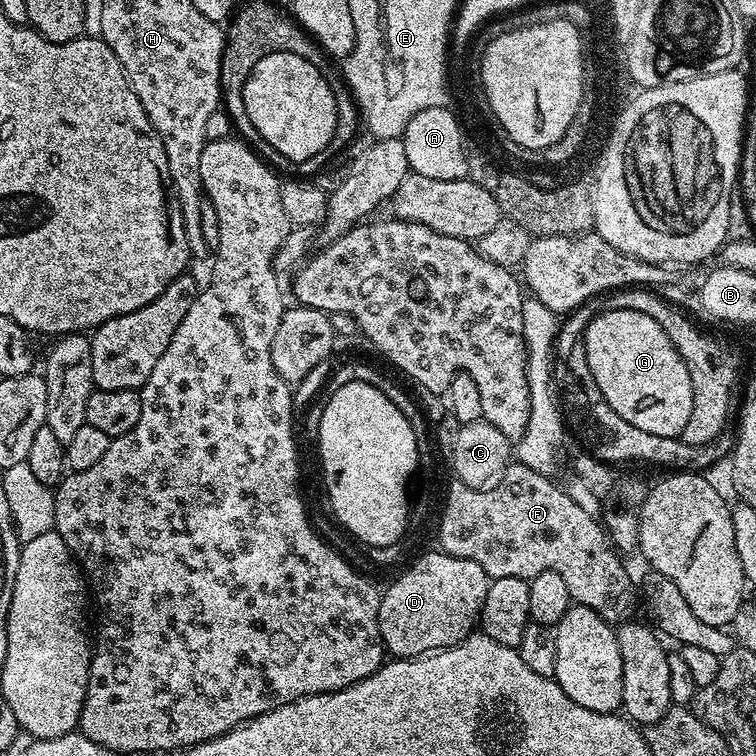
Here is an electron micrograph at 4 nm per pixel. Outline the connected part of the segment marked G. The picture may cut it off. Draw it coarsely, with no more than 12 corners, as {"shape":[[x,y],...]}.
{"shape":[[603,311],[591,383],[630,426],[679,437],[690,370],[663,324]]}

